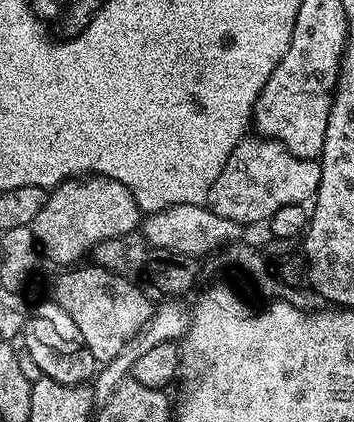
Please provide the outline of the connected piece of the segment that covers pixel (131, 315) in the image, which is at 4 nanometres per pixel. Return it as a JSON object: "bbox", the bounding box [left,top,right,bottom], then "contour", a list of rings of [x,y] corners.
{"bbox":[55,265,154,364],"contour":[[[80,265],[61,272],[56,281],[55,302],[77,324],[90,353],[99,364],[110,362],[149,324],[154,303],[129,278],[118,276],[103,266]]]}

